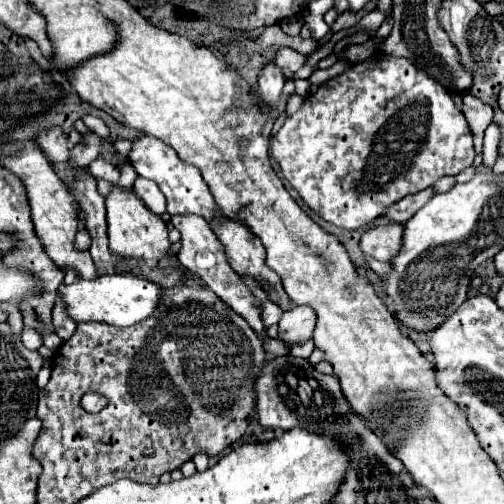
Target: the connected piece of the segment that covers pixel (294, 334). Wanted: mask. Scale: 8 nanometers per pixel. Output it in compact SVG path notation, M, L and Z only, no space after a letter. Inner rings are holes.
M291 305L279 321L279 339L289 345L301 345L311 339L315 329L315 311L303 305Z

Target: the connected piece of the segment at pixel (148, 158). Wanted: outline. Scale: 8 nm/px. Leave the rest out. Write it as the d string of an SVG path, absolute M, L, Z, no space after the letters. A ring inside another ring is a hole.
M141 133L139 137L133 139L133 147L129 151L129 163L135 167L137 175L145 177L145 179L153 179L161 193L167 199L167 211L169 215L199 215L205 221L209 219L223 219L225 215L221 213L219 205L215 203L207 183L201 177L201 171L195 165L187 165L185 161L179 159L177 151L165 144L161 139Z

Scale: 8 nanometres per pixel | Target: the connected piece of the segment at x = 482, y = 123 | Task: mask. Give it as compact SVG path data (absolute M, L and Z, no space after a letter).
M469 93L463 95L463 107L461 107L471 131L473 131L473 139L475 139L475 151L481 153L483 151L483 133L489 127L491 119L493 119L493 109L479 103L477 99L473 99Z

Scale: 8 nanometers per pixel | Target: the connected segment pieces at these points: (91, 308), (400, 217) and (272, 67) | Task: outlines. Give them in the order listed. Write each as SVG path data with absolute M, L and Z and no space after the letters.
M113 273L113 275L101 275L99 279L93 279L93 281L77 279L71 285L61 283L59 295L61 295L67 315L75 323L103 321L103 323L109 323L115 327L131 327L131 325L137 325L139 321L147 319L155 311L161 291L155 283L151 283L147 279L139 279L135 275Z
M423 189L423 191L415 193L415 195L407 195L399 203L387 207L387 211L383 211L383 217L393 221L393 223L405 225L431 197L433 197L433 189Z
M267 61L263 65L263 69L259 71L259 93L261 93L261 99L265 101L265 105L275 107L275 103L279 101L283 83L285 83L285 77L283 77L281 69L273 61Z

